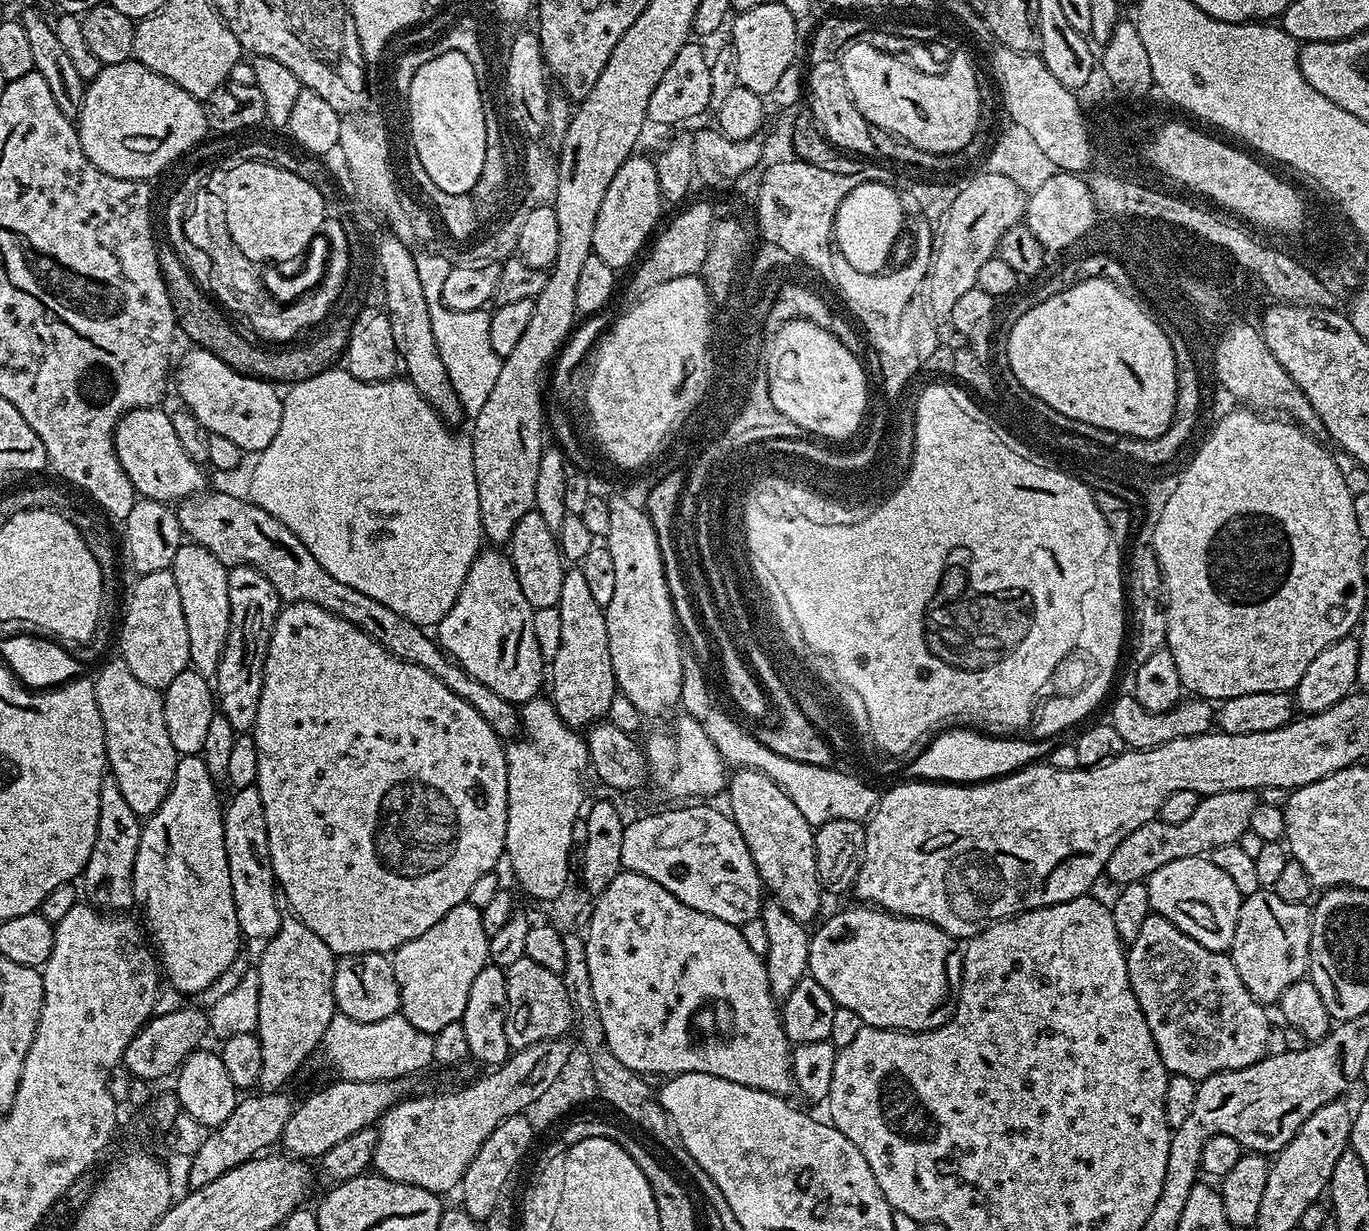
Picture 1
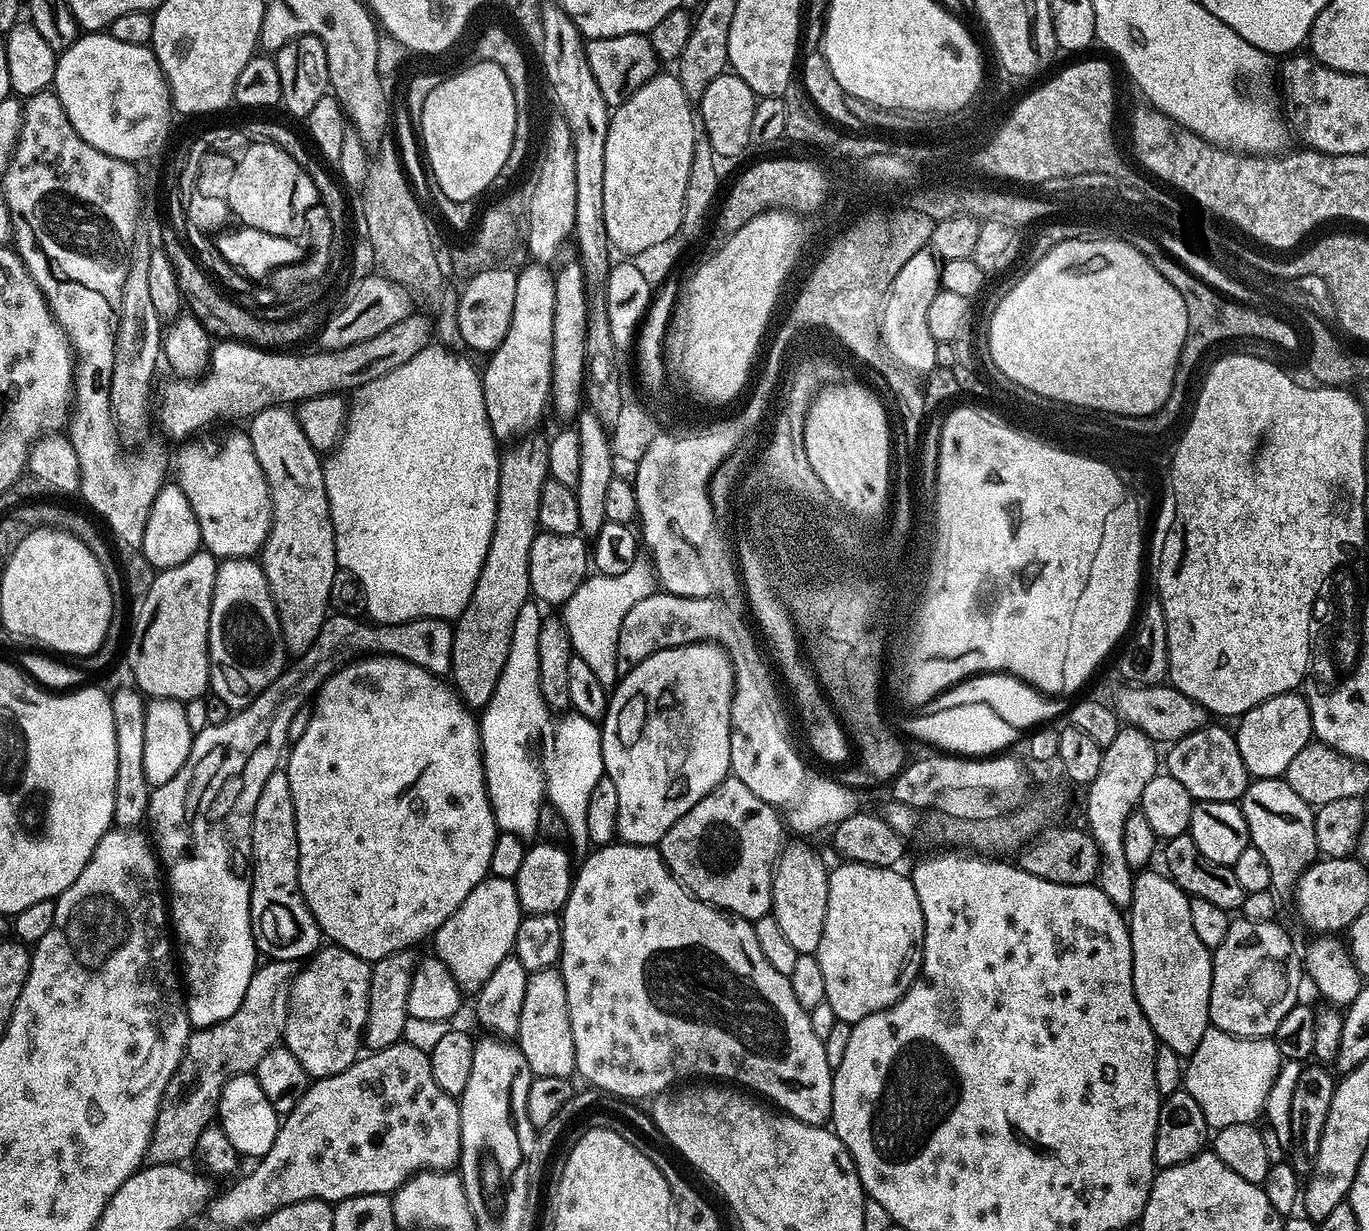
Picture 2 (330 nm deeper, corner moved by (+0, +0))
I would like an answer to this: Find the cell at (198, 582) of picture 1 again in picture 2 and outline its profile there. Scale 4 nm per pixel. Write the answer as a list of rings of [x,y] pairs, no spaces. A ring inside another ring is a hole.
[[[224,558],[216,566],[216,585],[210,606],[208,623],[208,674],[211,691],[229,710],[247,707],[252,700],[283,674],[286,649],[280,633],[280,619],[264,577],[263,567],[252,558]]]

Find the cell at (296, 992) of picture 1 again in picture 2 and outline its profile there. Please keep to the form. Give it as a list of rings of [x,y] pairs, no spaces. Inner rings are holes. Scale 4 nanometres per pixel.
[[[335,946],[321,947],[307,964],[308,968],[301,967],[297,971],[290,985],[289,1031],[282,1040],[309,1077],[336,1076],[353,1064],[362,1052],[372,964],[350,950]]]

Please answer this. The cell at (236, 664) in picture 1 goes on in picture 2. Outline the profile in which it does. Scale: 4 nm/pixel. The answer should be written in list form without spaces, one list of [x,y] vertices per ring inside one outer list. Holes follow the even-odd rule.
[[[291,407],[263,408],[249,424],[246,431],[254,458],[262,466],[272,496],[272,528],[262,549],[264,577],[280,619],[284,647],[289,653],[299,654],[314,642],[329,615],[328,599],[338,573],[324,466]]]

